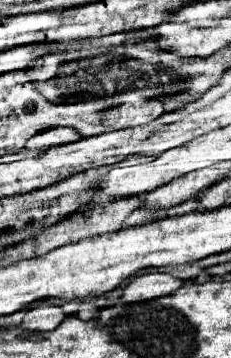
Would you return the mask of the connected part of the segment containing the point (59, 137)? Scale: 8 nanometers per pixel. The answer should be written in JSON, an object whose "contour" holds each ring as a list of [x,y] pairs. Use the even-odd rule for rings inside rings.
{"contour":[[[54,127],[48,131],[42,131],[38,135],[34,135],[32,139],[28,139],[26,149],[40,149],[40,147],[56,147],[56,145],[64,145],[64,143],[72,143],[82,139],[82,135],[72,129],[72,127]]]}

